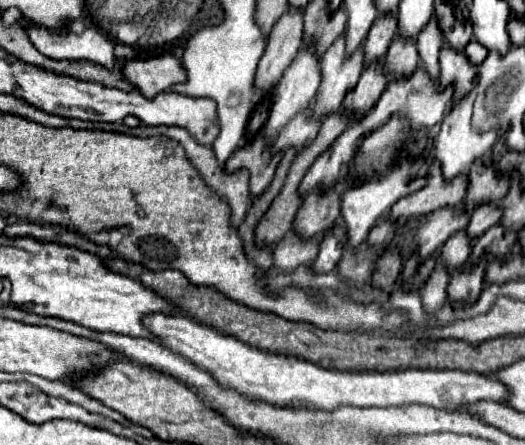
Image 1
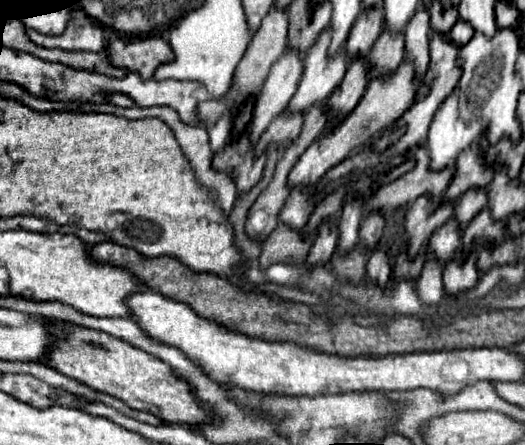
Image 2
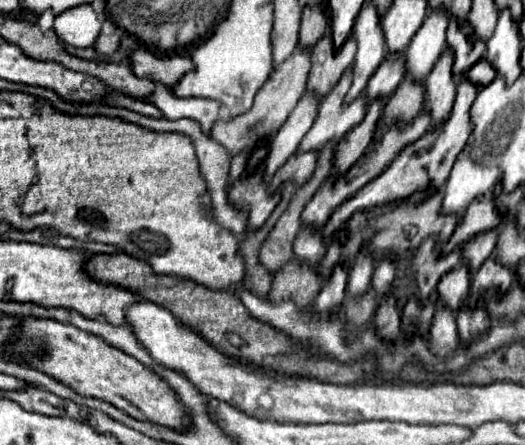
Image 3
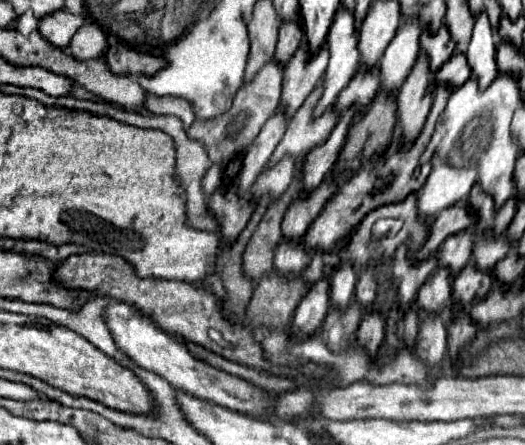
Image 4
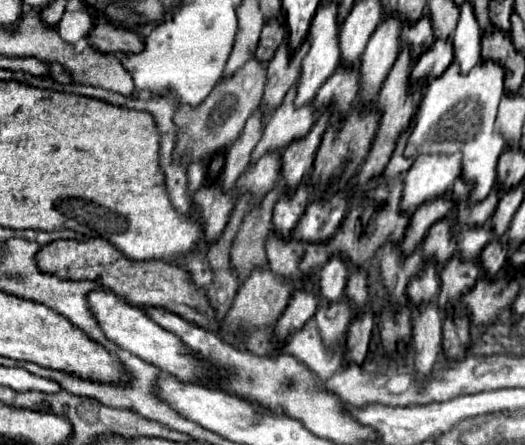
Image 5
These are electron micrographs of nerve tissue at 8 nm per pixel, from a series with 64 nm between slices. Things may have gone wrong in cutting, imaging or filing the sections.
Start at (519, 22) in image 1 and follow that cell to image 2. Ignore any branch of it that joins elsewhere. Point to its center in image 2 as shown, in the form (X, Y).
(507, 14)

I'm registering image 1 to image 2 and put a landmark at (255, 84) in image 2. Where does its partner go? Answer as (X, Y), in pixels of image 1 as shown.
(263, 102)

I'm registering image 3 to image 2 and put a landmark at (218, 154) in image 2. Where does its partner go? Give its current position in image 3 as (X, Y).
(240, 173)

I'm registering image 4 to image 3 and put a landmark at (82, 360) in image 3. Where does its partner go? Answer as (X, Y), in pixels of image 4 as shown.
(70, 362)

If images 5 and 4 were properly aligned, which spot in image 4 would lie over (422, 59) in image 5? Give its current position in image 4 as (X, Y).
(433, 82)

